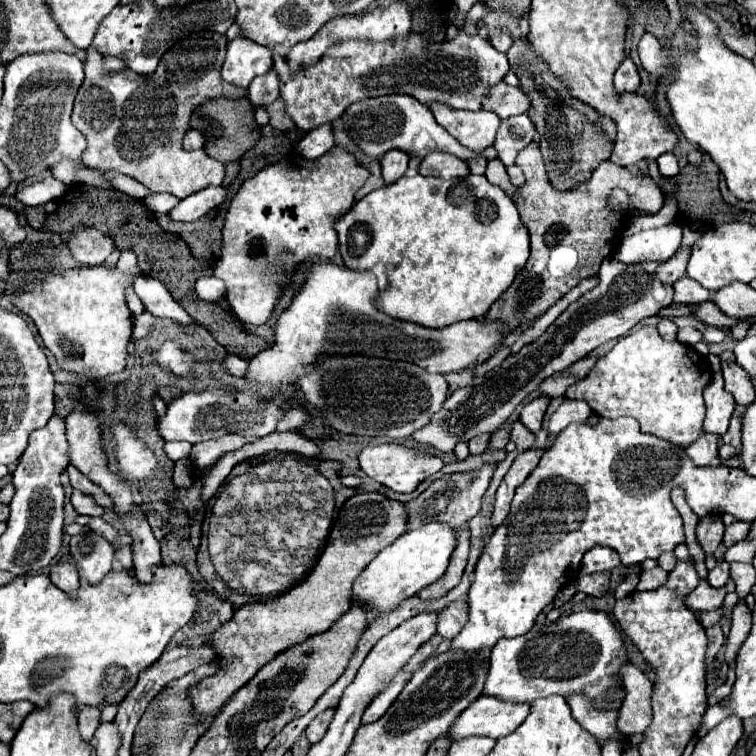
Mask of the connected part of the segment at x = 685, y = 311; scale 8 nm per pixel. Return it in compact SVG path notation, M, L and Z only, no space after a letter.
M672 303L668 307L664 307L658 315L660 317L680 317L680 315L694 315L698 305L680 305L680 303Z

